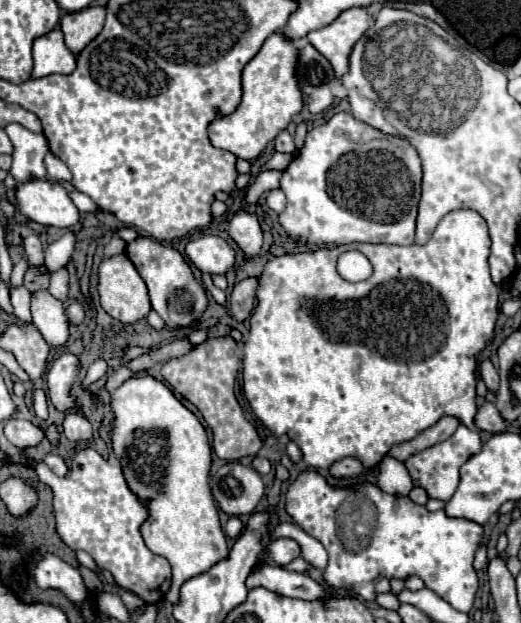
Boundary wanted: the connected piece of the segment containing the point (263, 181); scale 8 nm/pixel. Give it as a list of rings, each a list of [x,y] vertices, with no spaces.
[[[269,169],[269,171],[263,171],[249,187],[247,187],[247,193],[245,193],[245,205],[247,203],[257,203],[259,195],[263,191],[271,191],[271,189],[277,189],[279,183],[281,183],[281,171],[279,169]]]

